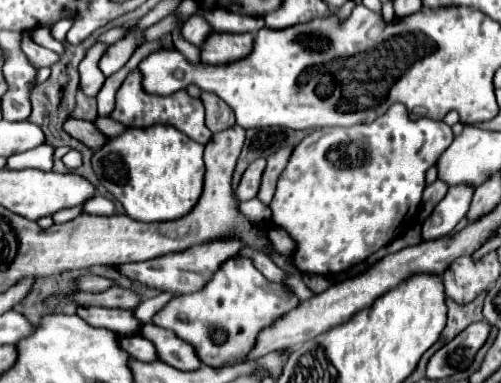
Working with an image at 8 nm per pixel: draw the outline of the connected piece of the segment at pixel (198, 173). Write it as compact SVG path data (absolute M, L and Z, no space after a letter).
M170 125L130 127L92 151L92 169L98 181L118 199L136 221L170 221L186 215L202 193L204 147Z

